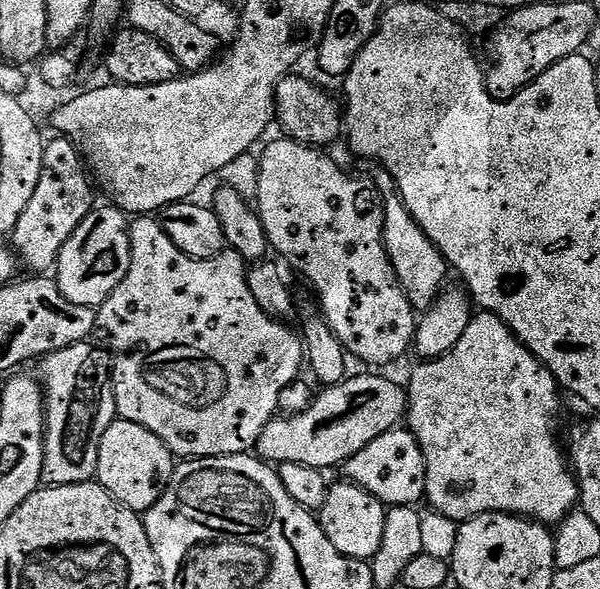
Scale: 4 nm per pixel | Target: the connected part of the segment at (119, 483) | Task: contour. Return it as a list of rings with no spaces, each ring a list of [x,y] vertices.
[[[117,418],[101,439],[96,479],[123,506],[144,514],[159,502],[173,476],[174,467],[173,453],[160,438],[151,434],[151,430]]]

